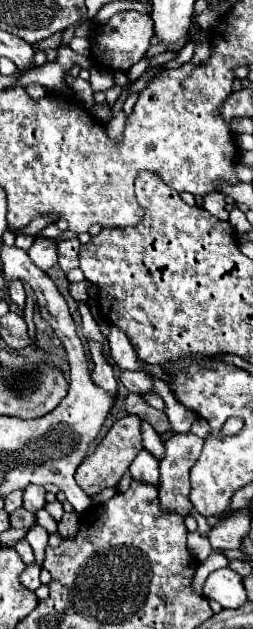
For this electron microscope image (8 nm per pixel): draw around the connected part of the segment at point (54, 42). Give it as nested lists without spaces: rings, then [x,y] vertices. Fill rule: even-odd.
[[[56,32],[49,38],[37,43],[37,46],[33,46],[33,48],[35,48],[35,50],[57,49],[61,44],[62,36],[63,32]]]

